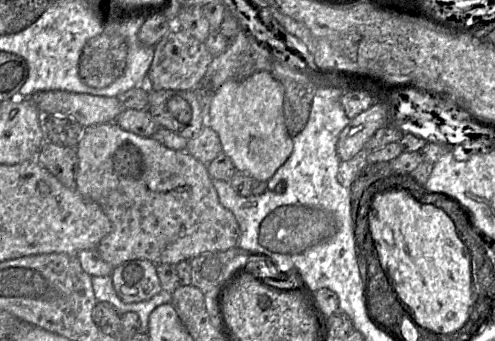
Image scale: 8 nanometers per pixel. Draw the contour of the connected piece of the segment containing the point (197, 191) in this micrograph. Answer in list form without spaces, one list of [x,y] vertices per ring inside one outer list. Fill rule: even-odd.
[[[114,122],[86,127],[75,148],[77,152],[76,190],[83,197],[96,202],[111,222],[111,231],[100,241],[97,251],[113,267],[117,267],[126,261],[137,259],[149,260],[156,265],[176,265],[181,261],[191,260],[205,252],[226,251],[238,245],[240,228],[234,214],[220,203],[213,185],[213,179],[208,173],[207,165],[195,159],[187,151],[169,149],[152,137],[145,138],[125,131]]]

